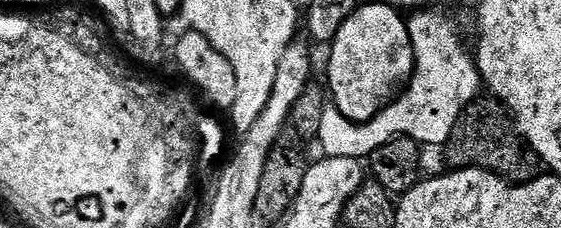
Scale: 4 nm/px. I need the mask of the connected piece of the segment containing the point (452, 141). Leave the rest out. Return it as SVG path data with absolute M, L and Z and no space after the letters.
M476 100L457 120L445 143L448 167L456 170L487 170L512 184L531 182L540 177L541 163L535 151L523 141L523 135L510 110L498 100Z

